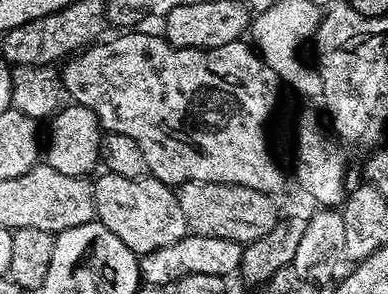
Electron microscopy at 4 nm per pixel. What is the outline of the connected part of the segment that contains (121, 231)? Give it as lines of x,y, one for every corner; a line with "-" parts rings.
108,172
102,175
101,179
93,182
96,221
115,232
115,236
119,236
119,240
123,240
123,244
127,244
127,248
131,248
134,254
140,256
155,252
186,237
183,208
179,208
174,187
167,186
152,176
128,178

